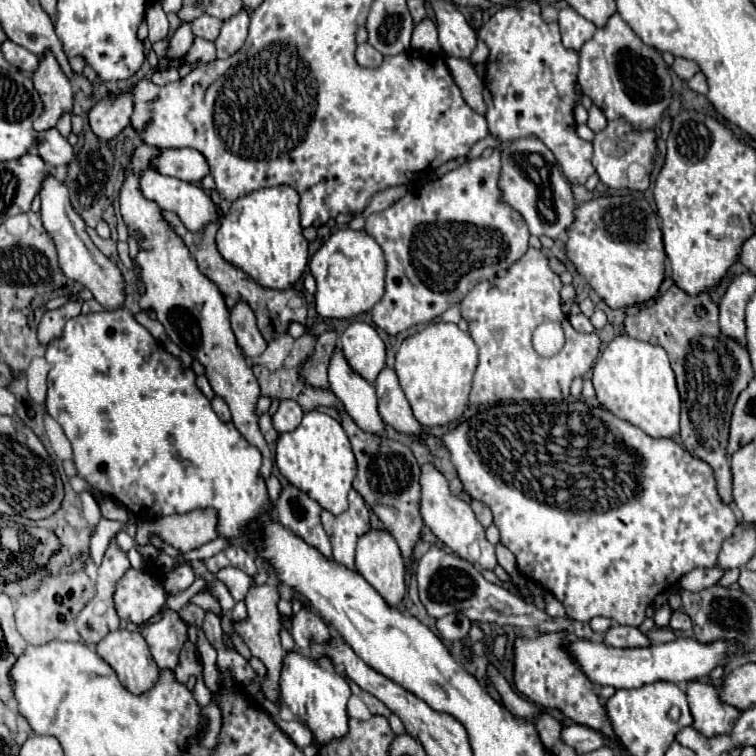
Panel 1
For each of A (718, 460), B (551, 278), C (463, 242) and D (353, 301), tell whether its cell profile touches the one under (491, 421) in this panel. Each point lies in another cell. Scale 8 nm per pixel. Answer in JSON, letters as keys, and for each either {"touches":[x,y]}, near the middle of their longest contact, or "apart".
{"A":{"touches":[712,471]},"B":{"touches":[521,401]},"C":"apart","D":"apart"}

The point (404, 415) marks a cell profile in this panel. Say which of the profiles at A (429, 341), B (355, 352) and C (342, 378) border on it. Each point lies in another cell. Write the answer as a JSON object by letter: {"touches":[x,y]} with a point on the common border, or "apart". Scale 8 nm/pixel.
{"A":{"touches":[406,397]},"B":{"touches":[378,373]},"C":{"touches":[376,404]}}

